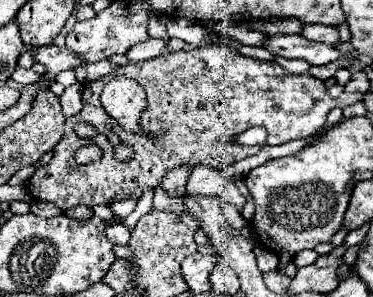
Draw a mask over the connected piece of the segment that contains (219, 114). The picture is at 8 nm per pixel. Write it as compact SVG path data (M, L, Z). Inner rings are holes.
M221 44L200 46L200 48L194 48L192 52L180 50L180 52L164 54L164 56L146 60L146 62L132 62L132 64L126 64L122 68L116 68L112 74L106 74L100 80L84 84L82 110L78 114L66 118L64 136L56 144L52 160L46 166L38 168L32 174L32 178L28 180L28 194L34 200L52 202L52 204L56 204L62 210L70 210L70 208L80 206L80 204L86 204L86 206L106 204L108 206L108 204L124 200L124 198L132 198L132 196L140 198L146 190L160 186L162 176L168 170L172 170L172 168L178 168L178 166L184 166L184 164L190 164L190 166L204 164L204 166L222 170L228 164L234 164L234 162L238 162L242 158L248 158L248 156L256 154L256 148L248 148L248 146L236 144L236 136L242 134L246 128L264 126L268 130L268 142L266 144L272 144L272 146L284 144L284 142L290 142L290 140L296 140L296 138L308 138L308 136L316 134L326 124L326 116L328 116L328 112L332 108L336 108L336 106L344 108L344 106L352 104L352 98L346 94L344 98L336 98L334 100L334 98L330 98L326 94L324 82L312 78L308 72L304 75L290 76L282 66L276 64L276 61L262 61L250 58ZM116 74L126 74L126 76L134 78L144 88L144 92L148 96L148 106L146 106L144 116L142 116L142 130L146 130L152 136L152 140L144 138L140 134L132 134L132 132L122 130L120 124L104 112L104 108L100 104L100 92L102 92L104 84L108 84ZM78 122L92 124L98 130L98 136L92 138L90 142L80 140L74 134L74 126ZM108 128L114 128L118 138L122 142L128 142L134 148L134 158L130 162L122 164L122 162L118 162L114 158L112 144L108 142L108 132L106 132ZM92 142L102 150L102 158L96 164L78 164L74 160L78 148L84 146L84 144L92 144Z

